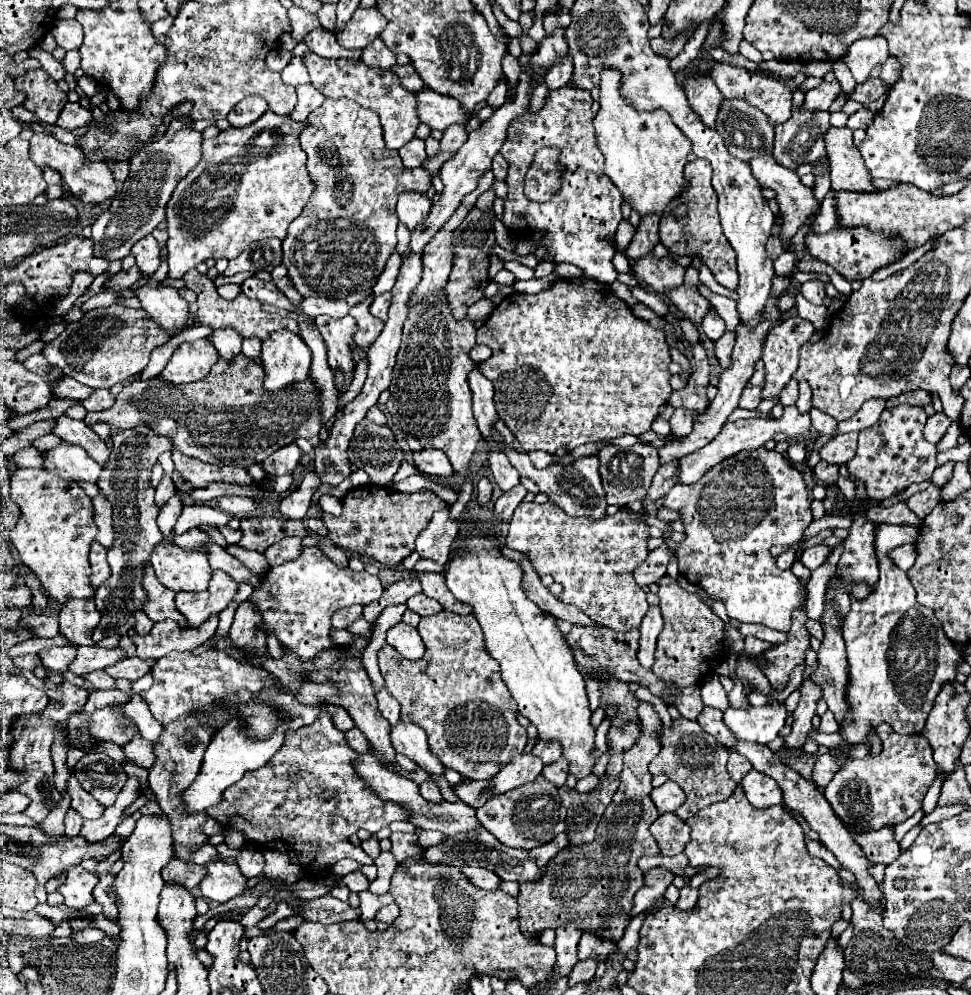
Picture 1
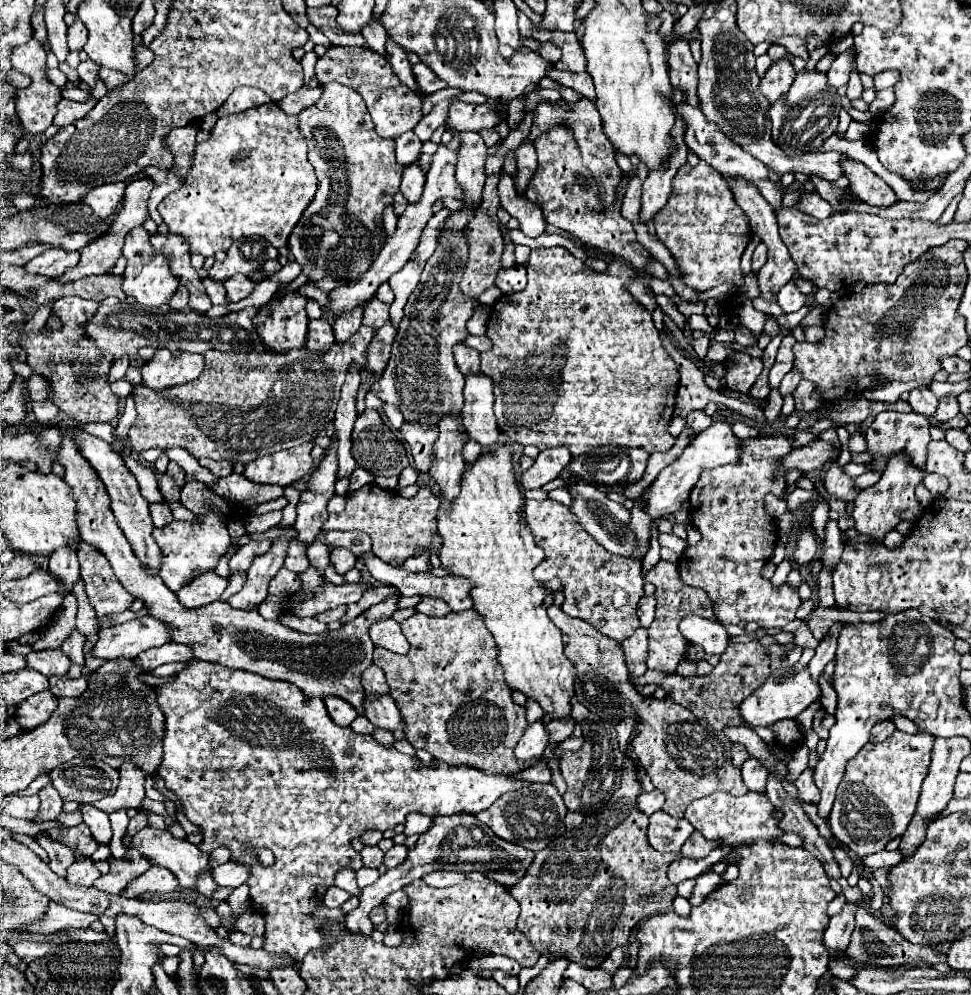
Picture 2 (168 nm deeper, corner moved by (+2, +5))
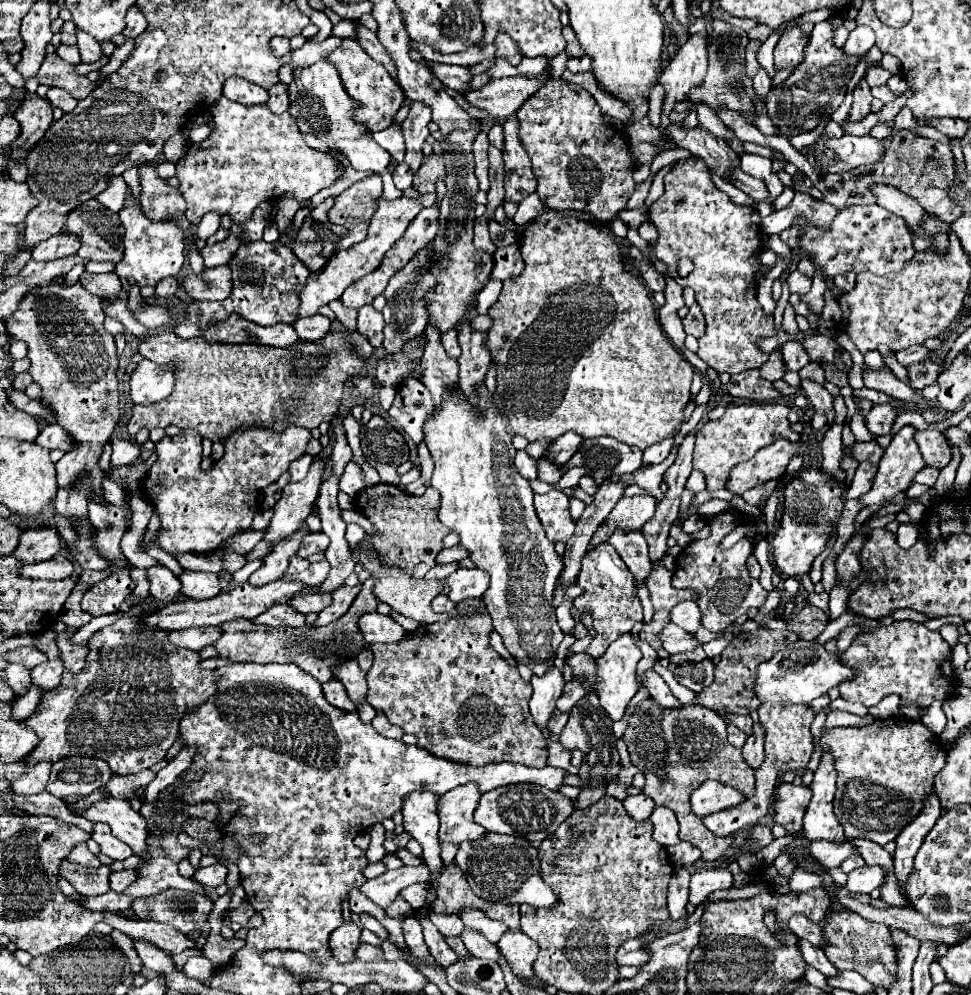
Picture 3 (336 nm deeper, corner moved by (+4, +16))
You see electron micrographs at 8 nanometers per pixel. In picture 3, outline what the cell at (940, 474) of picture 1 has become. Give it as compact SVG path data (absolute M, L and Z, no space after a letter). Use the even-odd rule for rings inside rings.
M926 466L926 468L922 468L920 472L918 472L918 476L914 478L914 482L918 482L918 484L926 484L926 486L934 486L934 482L936 482L936 478L938 478L938 472L940 470L936 470L936 468L932 468L932 466Z

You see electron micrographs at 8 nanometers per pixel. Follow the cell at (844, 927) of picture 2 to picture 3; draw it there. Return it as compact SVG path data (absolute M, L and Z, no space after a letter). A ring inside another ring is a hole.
M862 866L856 868L848 874L848 890L852 892L862 892L862 894L870 894L874 888L880 888L886 882L886 872L882 872L882 868L874 868L874 866Z

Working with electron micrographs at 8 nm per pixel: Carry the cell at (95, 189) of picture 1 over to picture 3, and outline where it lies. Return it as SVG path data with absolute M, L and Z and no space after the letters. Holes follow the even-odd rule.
M116 176L114 180L110 180L110 186L102 194L98 194L98 202L110 208L112 212L120 212L126 204L126 192L128 192L128 186L124 178Z

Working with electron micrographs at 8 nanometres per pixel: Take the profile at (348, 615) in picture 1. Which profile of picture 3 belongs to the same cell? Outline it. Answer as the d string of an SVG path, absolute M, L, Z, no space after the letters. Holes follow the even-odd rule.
M314 592L314 594L302 594L302 596L296 596L290 600L290 606L292 610L300 612L300 614L310 614L310 612L322 612L328 604L332 602L332 596L330 594L320 594L320 592Z

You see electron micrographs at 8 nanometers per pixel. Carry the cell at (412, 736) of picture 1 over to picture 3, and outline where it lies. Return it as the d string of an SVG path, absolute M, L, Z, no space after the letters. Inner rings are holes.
M352 658L352 660L346 660L346 664L342 664L342 668L338 668L338 678L350 700L358 702L358 700L366 700L366 672L360 670L358 662Z

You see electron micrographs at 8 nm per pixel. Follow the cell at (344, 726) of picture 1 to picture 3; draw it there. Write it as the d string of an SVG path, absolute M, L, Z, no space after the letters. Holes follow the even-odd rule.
M328 680L328 682L324 682L324 684L322 684L322 690L324 690L326 700L328 700L332 706L342 708L342 710L346 710L346 712L356 710L356 704L348 698L346 688L344 688L342 684L338 684L338 680Z

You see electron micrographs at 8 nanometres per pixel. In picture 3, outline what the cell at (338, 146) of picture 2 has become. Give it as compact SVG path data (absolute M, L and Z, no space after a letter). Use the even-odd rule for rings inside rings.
M320 60L312 66L296 68L294 70L294 80L288 84L288 96L290 96L290 108L288 112L296 118L298 128L302 132L310 132L316 136L322 136L324 140L334 142L334 138L360 138L360 136L370 136L370 132L352 120L354 110L358 104L350 100L346 94L338 70L328 62Z

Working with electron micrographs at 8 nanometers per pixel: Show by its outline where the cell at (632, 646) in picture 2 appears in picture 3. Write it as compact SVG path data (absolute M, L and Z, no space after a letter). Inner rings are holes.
M624 634L620 636L616 642L612 642L606 650L604 656L600 656L596 660L598 664L598 680L594 684L594 690L600 698L602 708L606 710L606 714L610 716L612 722L622 720L626 704L634 698L634 694L638 692L638 684L636 684L636 664L640 662L642 652L640 648L634 644L634 636L632 634Z

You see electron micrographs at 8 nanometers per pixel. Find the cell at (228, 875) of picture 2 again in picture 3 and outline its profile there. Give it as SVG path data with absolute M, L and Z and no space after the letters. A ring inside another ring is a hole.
M214 864L214 866L208 866L208 868L198 868L196 874L194 874L194 880L200 882L202 886L218 888L220 884L224 884L226 874L228 874L226 866L222 866L222 864Z

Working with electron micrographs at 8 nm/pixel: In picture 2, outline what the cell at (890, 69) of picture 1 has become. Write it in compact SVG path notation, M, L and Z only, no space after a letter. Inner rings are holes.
M892 69L876 73L874 75L874 89L880 91L880 89L886 89L886 87L894 87L898 83L898 79L900 79L900 73L892 71Z

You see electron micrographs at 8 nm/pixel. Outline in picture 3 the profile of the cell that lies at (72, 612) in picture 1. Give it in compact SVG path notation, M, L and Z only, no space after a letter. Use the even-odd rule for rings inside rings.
M60 488L58 496L54 500L54 508L66 516L68 520L76 518L84 518L88 516L88 500L86 500L86 492L82 492L82 488Z

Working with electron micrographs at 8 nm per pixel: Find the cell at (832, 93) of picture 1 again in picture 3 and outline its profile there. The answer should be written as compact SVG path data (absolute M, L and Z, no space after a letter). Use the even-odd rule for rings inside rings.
M856 26L844 44L844 52L850 56L864 56L874 46L874 42L876 42L876 36L872 28Z

